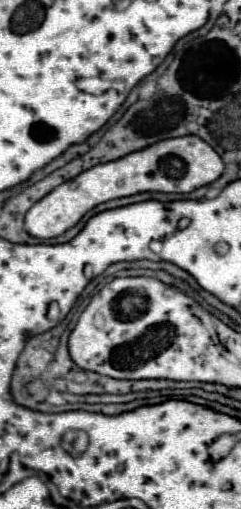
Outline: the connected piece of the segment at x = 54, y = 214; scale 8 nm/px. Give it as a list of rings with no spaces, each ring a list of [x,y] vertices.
[[[182,136],[156,142],[144,150],[132,152],[116,162],[106,162],[84,170],[74,180],[68,180],[38,200],[26,214],[26,232],[34,238],[48,240],[64,234],[68,228],[76,226],[86,212],[96,208],[102,202],[134,196],[140,192],[178,192],[188,194],[196,188],[216,182],[224,172],[224,162],[218,152],[208,146],[202,138]]]

